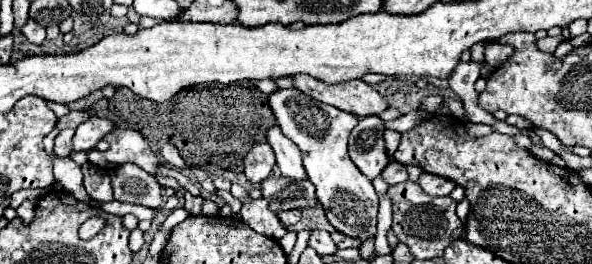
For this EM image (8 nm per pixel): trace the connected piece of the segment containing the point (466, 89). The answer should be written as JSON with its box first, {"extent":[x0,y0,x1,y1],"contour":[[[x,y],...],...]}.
{"extent":[449,61,525,137],"contour":[[[469,61],[469,63],[459,63],[457,69],[455,69],[455,73],[453,73],[453,77],[449,77],[449,85],[451,85],[451,89],[459,95],[459,99],[463,101],[469,119],[471,119],[473,123],[491,125],[497,133],[503,133],[503,135],[511,135],[511,137],[513,137],[513,135],[517,135],[517,133],[525,133],[525,131],[521,131],[521,129],[517,129],[517,127],[507,125],[505,121],[497,121],[497,119],[493,117],[493,113],[489,113],[489,111],[485,111],[485,109],[479,107],[479,103],[477,103],[479,93],[475,91],[473,85],[475,85],[475,81],[479,79],[481,65],[482,63],[474,63],[473,61]]]}

